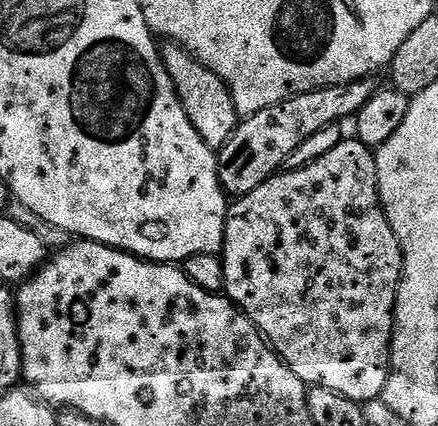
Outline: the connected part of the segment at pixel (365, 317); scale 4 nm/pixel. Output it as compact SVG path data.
M344 138L336 150L328 150L324 158L316 158L303 168L282 170L270 177L256 190L247 196L239 196L229 205L226 213L226 229L220 253L222 260L222 280L226 283L225 295L238 307L258 331L266 338L267 344L275 354L283 360L307 386L327 388L336 394L344 394L344 398L359 402L377 400L382 395L390 373L390 343L394 333L394 307L398 284L402 281L402 251L396 234L392 234L392 226L388 226L388 218L380 202L378 175L376 174L375 149L361 144L356 138Z

